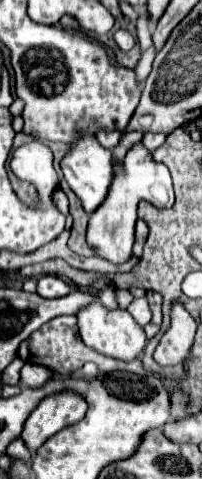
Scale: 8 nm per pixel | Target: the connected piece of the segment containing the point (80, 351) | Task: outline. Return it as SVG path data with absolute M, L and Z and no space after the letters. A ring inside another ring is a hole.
M57 316L53 320L49 320L45 326L41 326L39 330L33 332L31 338L27 338L21 346L19 346L19 358L25 360L25 362L41 364L61 376L67 376L71 374L73 370L81 368L85 362L95 362L99 372L117 372L117 370L125 370L125 372L133 372L133 374L145 374L143 370L143 364L141 360L133 360L133 362L121 362L121 360L115 360L115 358L107 358L103 354L97 354L95 350L89 350L79 334L77 334L77 318L75 316ZM29 342L29 344L27 344Z

